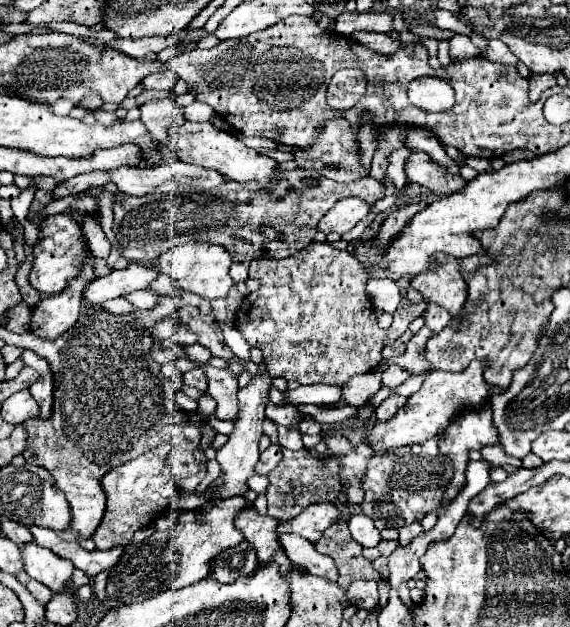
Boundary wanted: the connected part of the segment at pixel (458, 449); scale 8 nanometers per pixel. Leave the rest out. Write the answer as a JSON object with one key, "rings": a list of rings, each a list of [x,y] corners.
{"rings":[[[489,406],[481,410],[465,412],[463,418],[457,418],[449,424],[449,430],[443,430],[445,440],[439,442],[439,452],[451,456],[455,466],[455,476],[449,482],[443,500],[449,502],[457,496],[461,486],[465,486],[465,466],[469,462],[469,450],[481,450],[485,444],[499,444],[497,430]]]}

